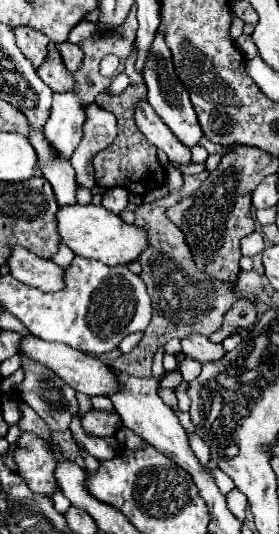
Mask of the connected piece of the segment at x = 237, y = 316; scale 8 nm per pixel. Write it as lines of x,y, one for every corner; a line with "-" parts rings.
240,299
228,311
228,315
224,317
222,327
216,333
210,335
210,341
212,343
222,343
226,337
234,335
238,329
246,329
246,327
254,325
254,321
256,321
256,309
254,309
254,305
248,303
248,301
244,301
244,299

